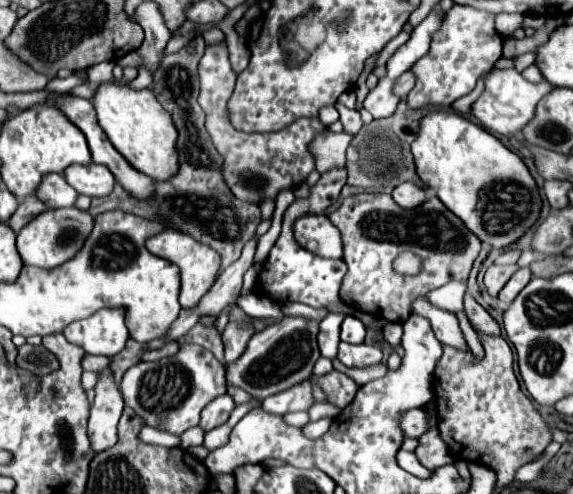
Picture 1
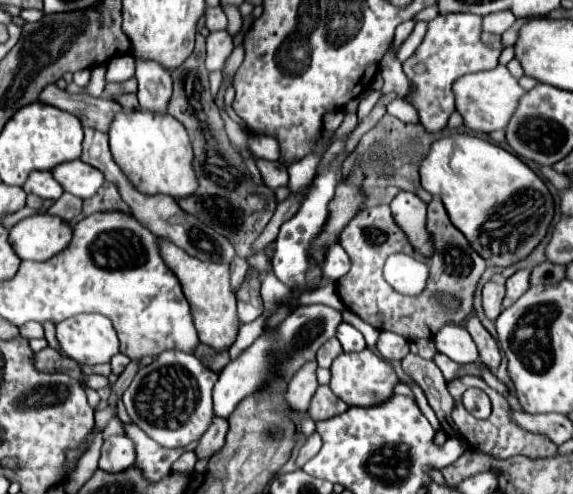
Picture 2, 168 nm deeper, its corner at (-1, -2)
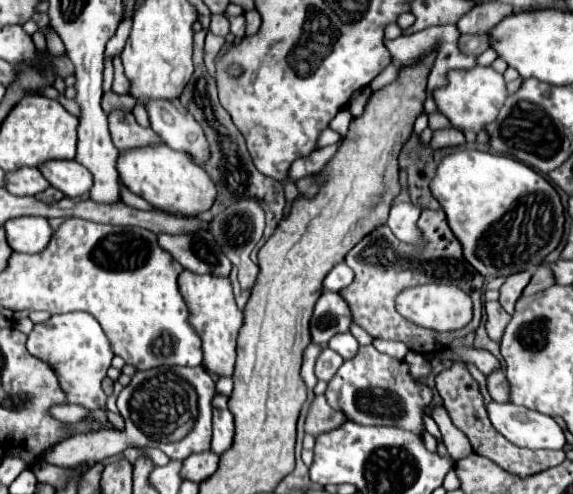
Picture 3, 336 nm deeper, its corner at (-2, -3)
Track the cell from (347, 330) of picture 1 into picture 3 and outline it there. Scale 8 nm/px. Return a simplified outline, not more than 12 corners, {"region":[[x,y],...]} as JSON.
{"region":[[338,333],[328,347],[342,359],[352,359],[358,351],[358,341],[352,333]]}

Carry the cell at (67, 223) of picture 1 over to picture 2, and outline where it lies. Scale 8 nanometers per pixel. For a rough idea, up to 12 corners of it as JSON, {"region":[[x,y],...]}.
{"region":[[51,214],[9,230],[21,260],[43,262],[69,246],[73,228]]}

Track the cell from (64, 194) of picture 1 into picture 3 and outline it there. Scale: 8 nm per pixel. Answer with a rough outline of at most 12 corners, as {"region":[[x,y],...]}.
{"region":[[34,167],[8,171],[6,191],[36,195],[48,187]]}

